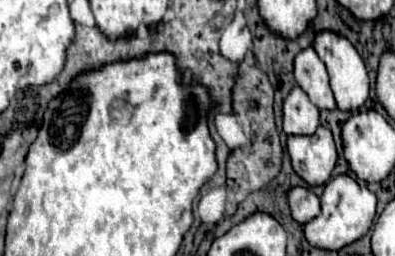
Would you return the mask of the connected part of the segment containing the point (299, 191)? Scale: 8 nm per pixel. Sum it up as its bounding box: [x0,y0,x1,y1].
[288,186,320,224]

